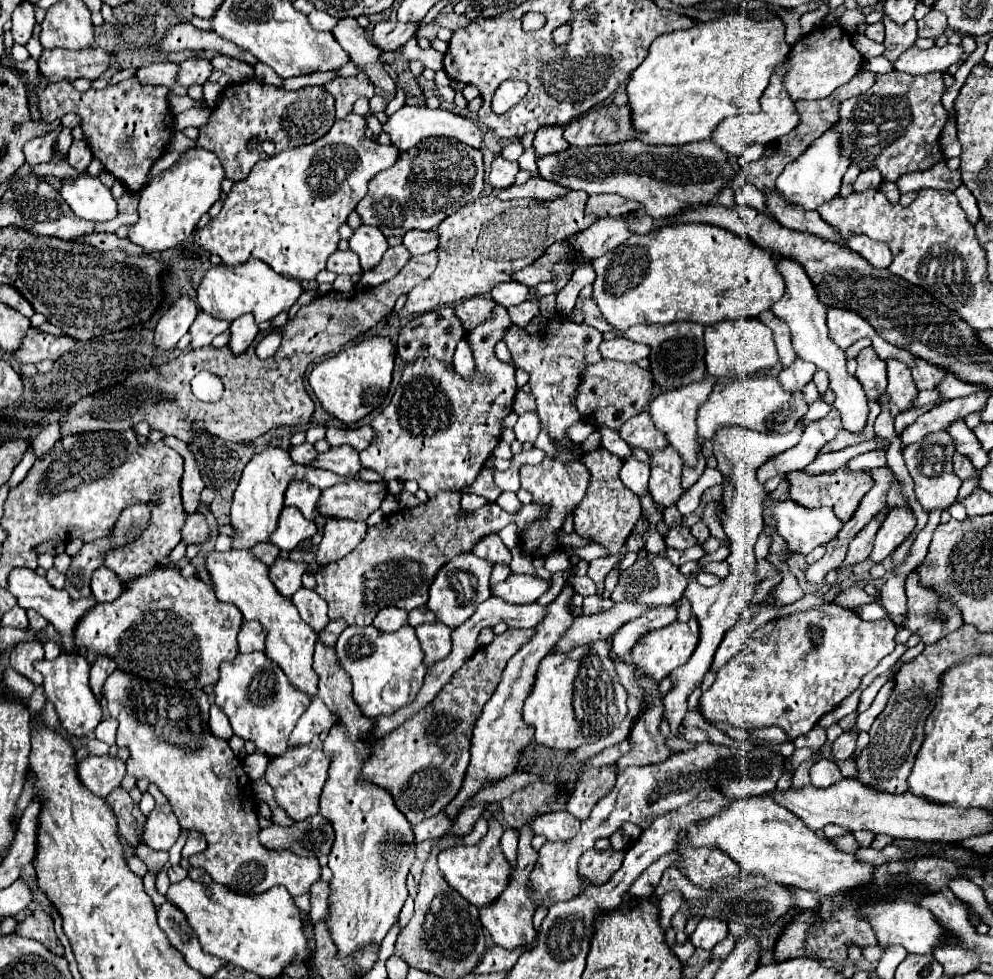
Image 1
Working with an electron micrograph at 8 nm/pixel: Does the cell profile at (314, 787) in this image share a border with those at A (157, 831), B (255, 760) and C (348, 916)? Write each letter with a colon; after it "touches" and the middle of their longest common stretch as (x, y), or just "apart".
A: apart
B: touches (266, 767)
C: touches (327, 774)

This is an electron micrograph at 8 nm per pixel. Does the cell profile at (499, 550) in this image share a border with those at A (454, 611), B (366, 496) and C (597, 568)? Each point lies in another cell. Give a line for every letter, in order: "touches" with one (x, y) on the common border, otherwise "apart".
A: touches (483, 557)
B: apart
C: apart

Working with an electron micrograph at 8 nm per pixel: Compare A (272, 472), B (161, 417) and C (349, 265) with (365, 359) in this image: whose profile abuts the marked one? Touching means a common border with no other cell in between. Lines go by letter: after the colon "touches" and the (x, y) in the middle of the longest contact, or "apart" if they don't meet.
A: apart
B: touches (339, 350)
C: apart

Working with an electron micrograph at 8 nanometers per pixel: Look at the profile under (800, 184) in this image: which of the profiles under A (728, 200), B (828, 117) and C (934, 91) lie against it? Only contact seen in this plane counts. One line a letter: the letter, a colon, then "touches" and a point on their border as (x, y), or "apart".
A: apart
B: touches (792, 161)
C: touches (839, 145)

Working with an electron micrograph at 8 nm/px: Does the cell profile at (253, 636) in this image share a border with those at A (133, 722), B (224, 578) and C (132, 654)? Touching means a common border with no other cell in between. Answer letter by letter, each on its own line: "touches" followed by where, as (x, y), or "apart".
A: apart
B: touches (262, 628)
C: touches (237, 634)

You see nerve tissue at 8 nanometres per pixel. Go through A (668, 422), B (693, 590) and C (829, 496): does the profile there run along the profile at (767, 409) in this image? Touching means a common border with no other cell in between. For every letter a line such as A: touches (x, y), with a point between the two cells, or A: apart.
A: touches (699, 408)
B: touches (752, 430)
C: apart

